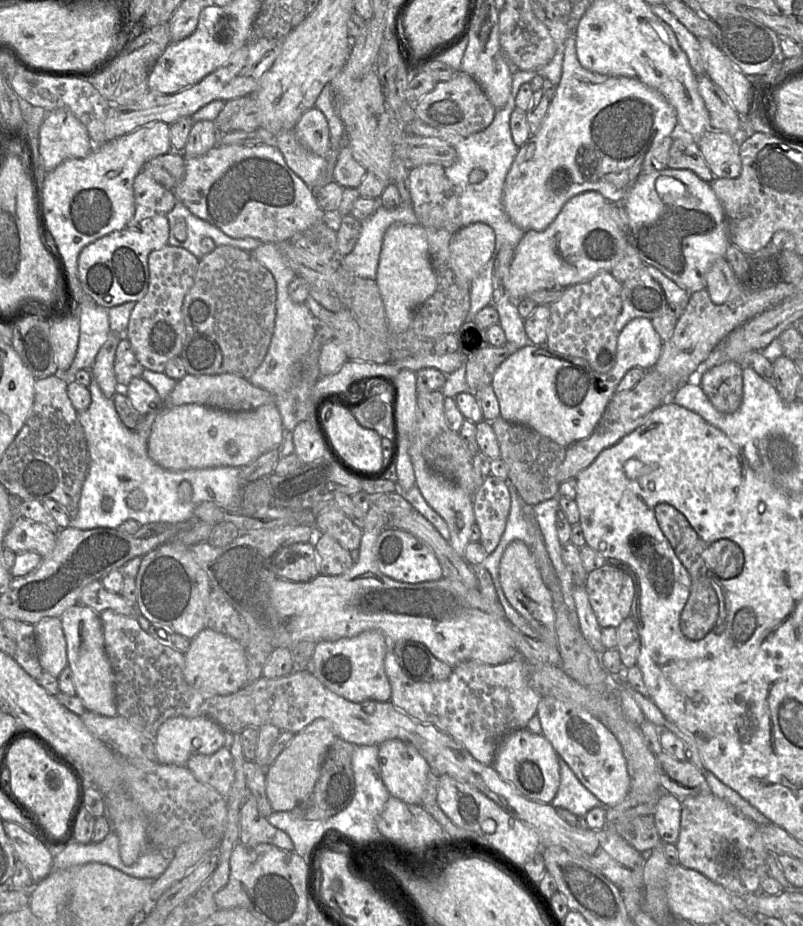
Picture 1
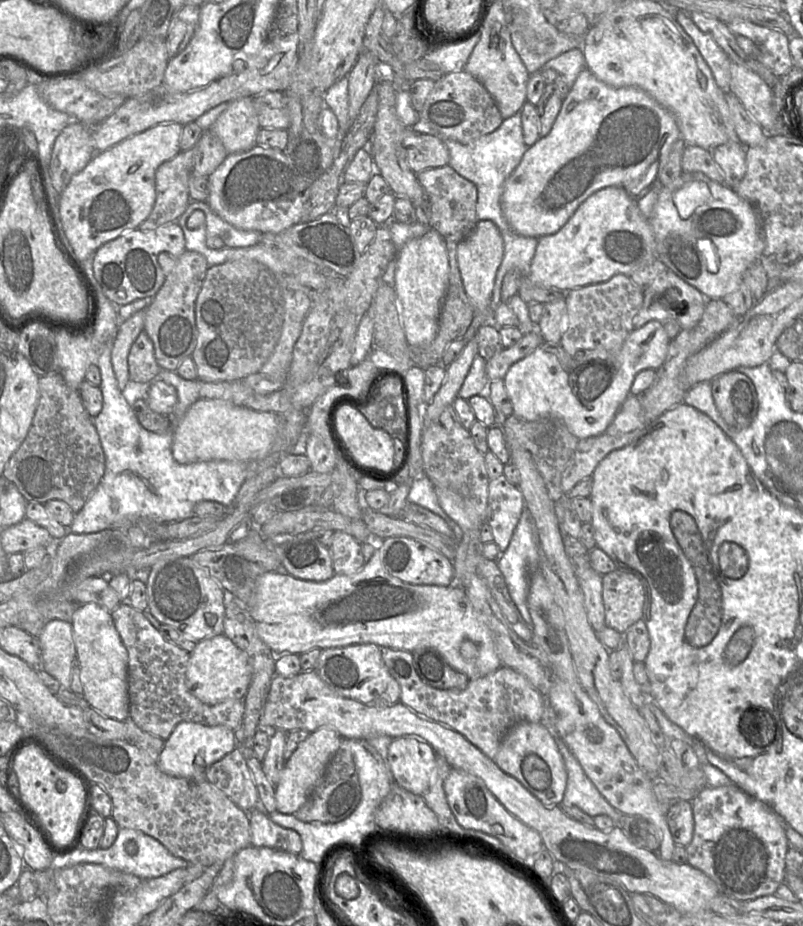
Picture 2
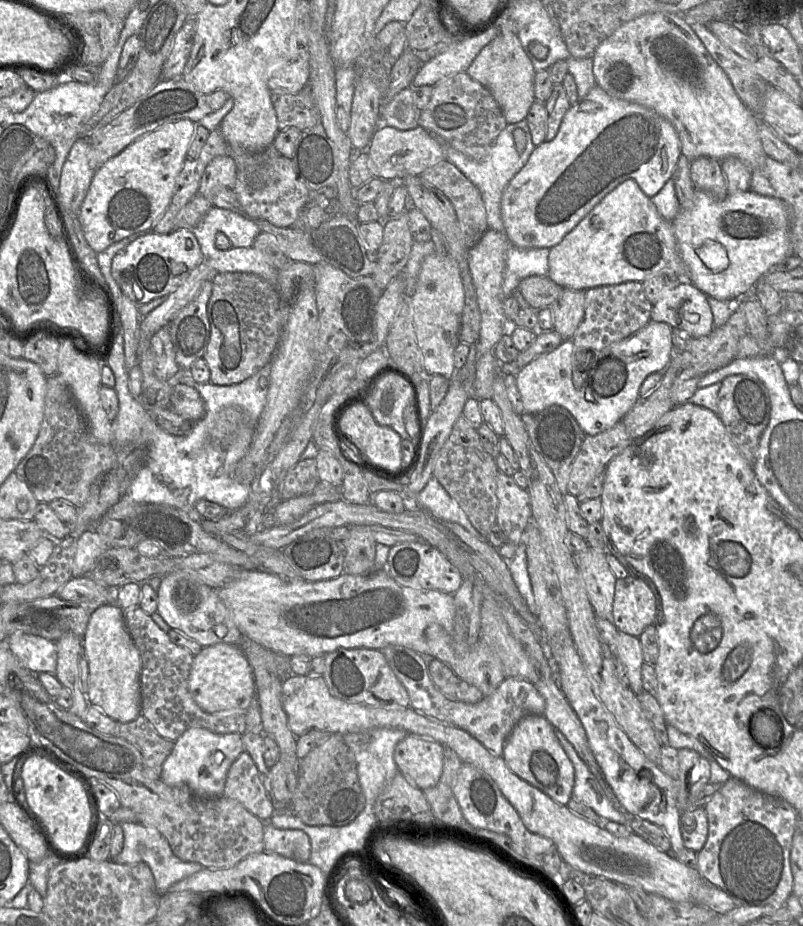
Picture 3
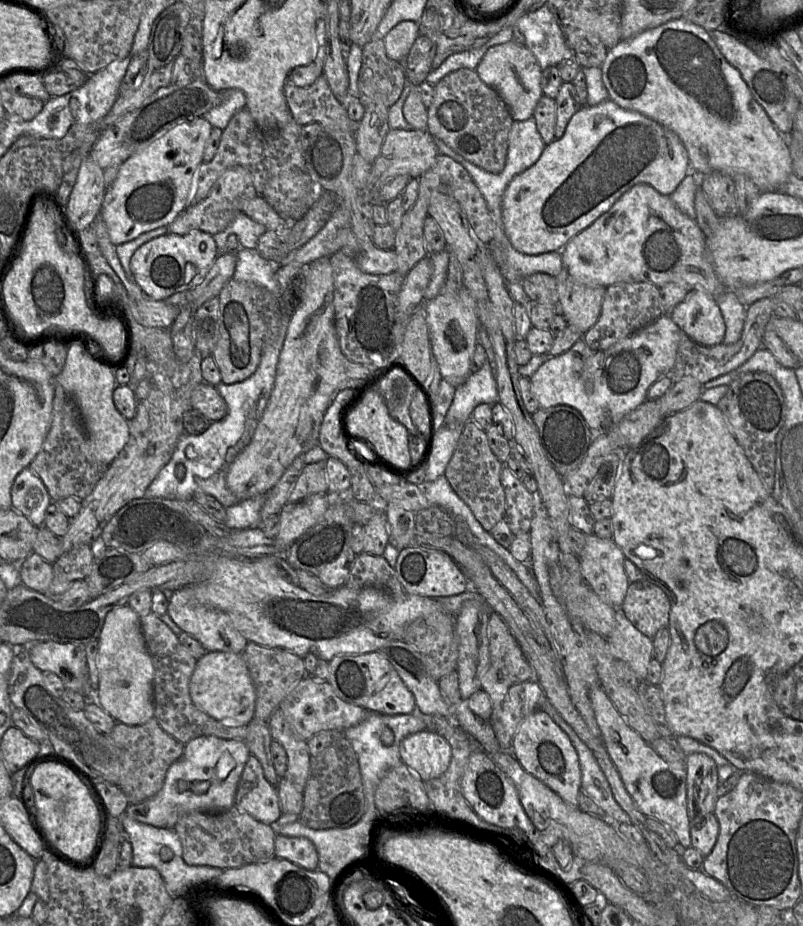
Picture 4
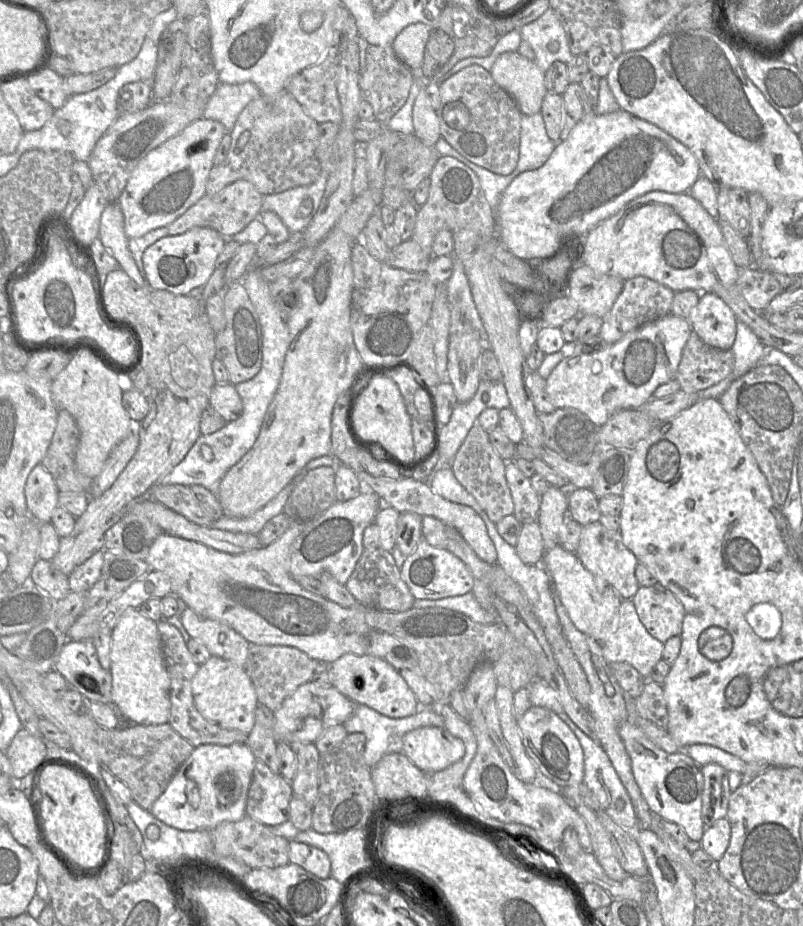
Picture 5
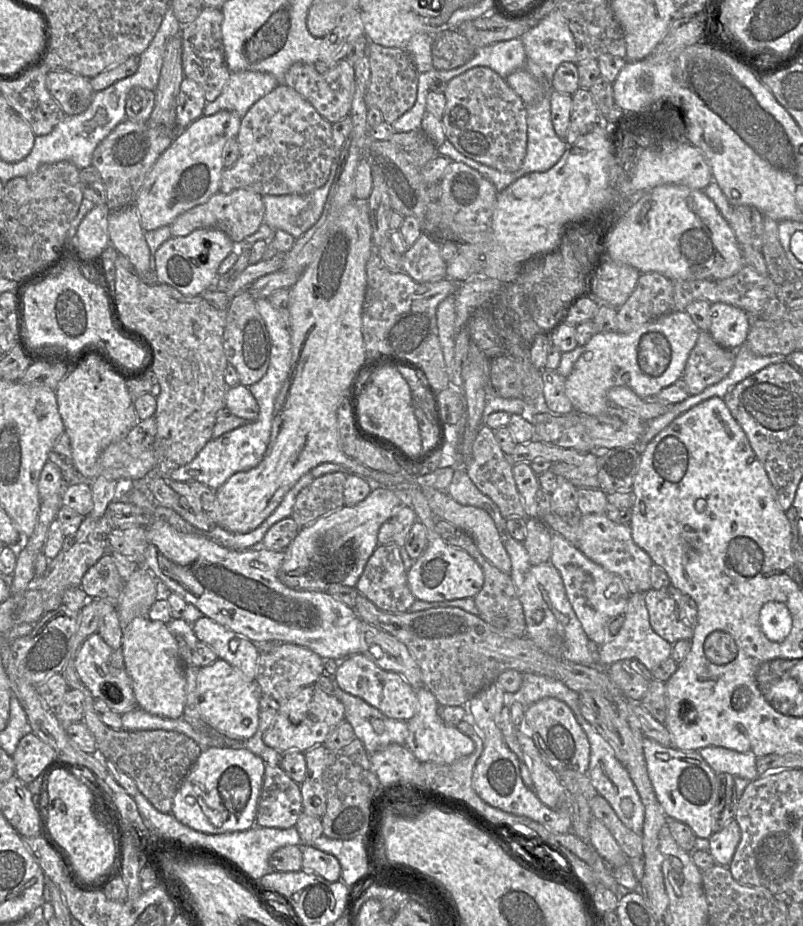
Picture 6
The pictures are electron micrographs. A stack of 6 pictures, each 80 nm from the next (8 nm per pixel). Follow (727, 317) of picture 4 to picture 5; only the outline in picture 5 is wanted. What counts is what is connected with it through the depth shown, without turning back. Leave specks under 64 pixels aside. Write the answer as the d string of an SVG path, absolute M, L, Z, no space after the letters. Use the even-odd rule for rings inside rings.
M737 321L736 336L731 351L734 356L734 366L731 373L717 384L697 393L697 400L719 398L738 378L757 367L759 360L769 348L763 345L757 335L742 321Z

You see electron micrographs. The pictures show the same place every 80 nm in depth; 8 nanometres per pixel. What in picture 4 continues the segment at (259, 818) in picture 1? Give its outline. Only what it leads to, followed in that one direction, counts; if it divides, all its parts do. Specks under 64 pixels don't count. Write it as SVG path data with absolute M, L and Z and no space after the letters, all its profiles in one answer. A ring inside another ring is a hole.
M276 835L275 857L288 860L306 870L318 870L318 853L314 844L304 837Z

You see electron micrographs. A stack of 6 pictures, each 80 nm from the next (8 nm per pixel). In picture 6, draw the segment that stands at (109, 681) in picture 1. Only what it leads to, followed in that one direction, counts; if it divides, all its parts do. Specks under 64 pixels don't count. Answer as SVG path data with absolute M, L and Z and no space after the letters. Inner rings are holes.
M137 616L125 628L121 644L125 668L131 678L132 687L138 708L164 718L182 717L185 706L185 677L178 653L176 636L168 629L167 624L153 621L147 616Z

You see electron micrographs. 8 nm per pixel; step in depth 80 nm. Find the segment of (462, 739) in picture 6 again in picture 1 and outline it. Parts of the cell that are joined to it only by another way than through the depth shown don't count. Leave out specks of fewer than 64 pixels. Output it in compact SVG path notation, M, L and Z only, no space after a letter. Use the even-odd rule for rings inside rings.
M388 740L379 745L381 776L389 794L408 804L420 804L430 767L411 744Z

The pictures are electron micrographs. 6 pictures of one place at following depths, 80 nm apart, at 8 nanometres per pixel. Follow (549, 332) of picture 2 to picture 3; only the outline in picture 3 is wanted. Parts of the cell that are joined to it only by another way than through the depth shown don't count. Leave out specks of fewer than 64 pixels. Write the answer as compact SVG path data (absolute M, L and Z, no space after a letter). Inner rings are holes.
M563 289L549 310L552 316L552 330L563 339L570 339L585 314L584 291Z

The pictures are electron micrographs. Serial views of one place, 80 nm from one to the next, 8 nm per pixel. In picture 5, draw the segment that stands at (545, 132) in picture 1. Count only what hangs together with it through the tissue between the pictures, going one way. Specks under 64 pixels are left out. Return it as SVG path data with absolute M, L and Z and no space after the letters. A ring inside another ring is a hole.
M624 110L588 116L577 123L566 140L556 143L543 166L521 173L509 184L496 208L498 239L514 256L531 265L555 251L566 235L583 237L629 201L650 191L687 192L701 175L697 159L684 144L658 126Z

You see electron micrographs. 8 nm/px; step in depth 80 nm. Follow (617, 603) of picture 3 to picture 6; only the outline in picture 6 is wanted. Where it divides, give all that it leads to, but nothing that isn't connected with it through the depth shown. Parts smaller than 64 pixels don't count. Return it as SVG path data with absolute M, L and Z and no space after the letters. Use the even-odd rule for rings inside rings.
M670 585L646 591L644 599L650 625L656 634L672 645L692 638L698 612L690 596Z

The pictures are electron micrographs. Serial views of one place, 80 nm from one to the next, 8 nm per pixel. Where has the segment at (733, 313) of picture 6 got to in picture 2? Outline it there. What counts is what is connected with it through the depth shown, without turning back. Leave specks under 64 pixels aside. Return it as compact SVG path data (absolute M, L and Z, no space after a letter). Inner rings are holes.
M667 269L661 271L651 285L642 291L644 300L641 310L633 320L635 328L649 321L675 321L680 330L692 329L701 320L708 300L699 290Z

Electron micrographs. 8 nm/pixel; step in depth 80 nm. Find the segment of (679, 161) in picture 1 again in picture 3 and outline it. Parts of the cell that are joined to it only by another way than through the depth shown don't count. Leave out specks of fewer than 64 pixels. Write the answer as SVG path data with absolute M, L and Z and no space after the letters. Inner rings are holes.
M699 157L690 161L689 169L696 189L706 192L719 202L728 197L728 180L719 160Z

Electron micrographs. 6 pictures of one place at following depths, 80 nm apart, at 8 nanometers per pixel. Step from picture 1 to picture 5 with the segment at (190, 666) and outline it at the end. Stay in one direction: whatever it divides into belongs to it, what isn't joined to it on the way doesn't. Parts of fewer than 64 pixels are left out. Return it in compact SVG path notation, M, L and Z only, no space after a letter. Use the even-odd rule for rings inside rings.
M211 655L192 680L192 694L197 710L209 721L222 728L251 732L255 723L255 712L259 705L253 683L245 667L224 658Z

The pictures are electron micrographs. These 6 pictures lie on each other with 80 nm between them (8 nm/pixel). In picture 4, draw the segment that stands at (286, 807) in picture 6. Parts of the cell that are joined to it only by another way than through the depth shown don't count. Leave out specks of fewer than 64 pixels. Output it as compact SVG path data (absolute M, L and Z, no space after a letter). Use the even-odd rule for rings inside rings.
M253 755L243 769L234 807L268 825L282 815L277 788L266 780L261 763Z

